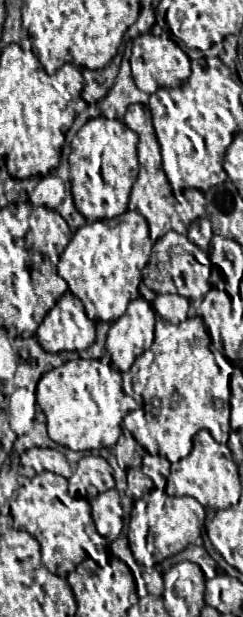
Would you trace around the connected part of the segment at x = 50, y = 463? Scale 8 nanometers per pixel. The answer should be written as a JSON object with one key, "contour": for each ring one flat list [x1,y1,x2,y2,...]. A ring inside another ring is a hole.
{"contour":[[34,447,34,449,30,449,28,453,22,455,22,465,20,467,22,467,20,473,26,473,26,475,40,473,40,471,52,471,52,473,58,473,66,479,72,475,68,459,64,457,64,453,60,453,56,449]]}

